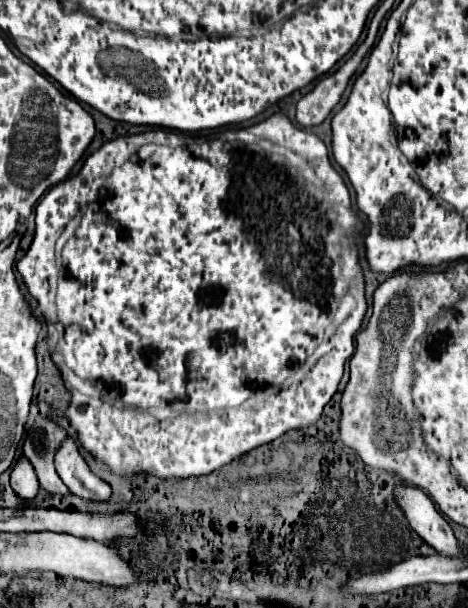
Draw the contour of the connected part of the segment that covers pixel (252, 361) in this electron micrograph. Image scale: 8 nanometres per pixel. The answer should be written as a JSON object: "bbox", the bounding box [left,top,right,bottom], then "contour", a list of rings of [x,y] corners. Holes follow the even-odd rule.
{"bbox":[16,114,367,478],"contour":[[[275,114],[247,129],[250,141],[240,145],[246,152],[254,151],[258,152],[257,154],[246,152],[236,154],[240,152],[236,150],[238,148],[236,144],[218,142],[216,138],[200,134],[174,132],[176,146],[168,144],[166,138],[168,132],[164,130],[116,138],[93,152],[92,156],[85,160],[80,174],[76,174],[72,180],[64,180],[52,187],[52,190],[42,198],[42,202],[36,206],[36,234],[28,254],[16,264],[16,268],[24,284],[28,286],[28,292],[40,302],[40,310],[46,316],[44,319],[47,325],[50,325],[47,339],[51,359],[56,362],[64,384],[72,394],[72,404],[66,412],[66,418],[72,426],[76,426],[82,446],[96,460],[108,464],[108,468],[114,474],[122,476],[134,472],[150,472],[158,478],[202,476],[222,468],[224,464],[232,462],[234,458],[240,458],[242,454],[256,446],[276,440],[288,430],[300,430],[314,424],[322,416],[324,406],[338,390],[344,372],[344,362],[354,352],[354,332],[360,328],[367,311],[365,280],[359,264],[357,247],[352,240],[348,240],[342,234],[342,228],[338,226],[334,214],[346,213],[348,208],[350,212],[354,212],[349,190],[328,160],[328,150],[324,142],[316,134],[296,128],[286,116]],[[89,204],[82,218],[82,212],[79,210],[86,209],[85,206]],[[66,224],[68,224],[66,232],[73,230],[73,234],[70,238],[60,238]]]}

